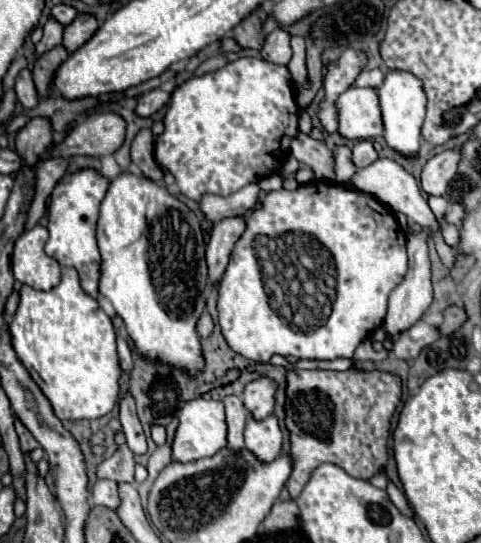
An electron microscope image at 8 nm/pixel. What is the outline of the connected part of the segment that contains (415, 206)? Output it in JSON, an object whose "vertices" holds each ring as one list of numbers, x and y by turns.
{"vertices":[[379,158,375,160,373,164,369,164,367,168,361,168,353,178,351,182,357,186,357,190,365,192,365,194,371,194,373,198,377,198,381,204,385,204,387,208,391,208,395,214,405,214,409,220,415,220,417,224,421,224,423,228,429,228,433,230,433,236,435,236,435,248,437,248,437,254,441,258,441,262,447,266,447,268,453,268,455,264,455,252,443,242,441,238,441,232,437,228,437,220,427,204,427,200,421,196,421,188,417,184,417,180,403,168,399,166,397,162,389,160,389,158]]}

